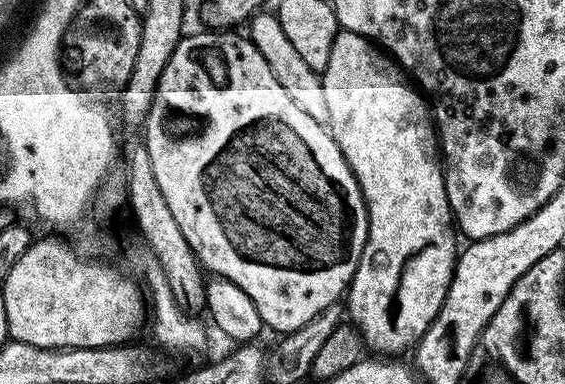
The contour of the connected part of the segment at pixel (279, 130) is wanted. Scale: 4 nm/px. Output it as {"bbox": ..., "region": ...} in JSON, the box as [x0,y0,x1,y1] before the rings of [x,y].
{"bbox":[143,32,369,335],"region":[[[237,32],[205,33],[209,34],[182,37],[167,68],[163,68],[159,88],[153,91],[153,103],[149,105],[149,112],[143,118],[143,141],[151,156],[151,168],[155,168],[155,180],[159,180],[159,188],[167,200],[167,208],[171,208],[175,221],[179,223],[179,229],[183,231],[183,237],[187,244],[191,244],[194,257],[210,275],[226,278],[231,284],[243,288],[243,292],[251,296],[262,323],[268,329],[270,326],[271,329],[278,330],[278,335],[289,335],[314,320],[329,304],[338,301],[348,291],[365,241],[369,238],[369,209],[365,206],[365,198],[357,186],[357,180],[333,135],[324,125],[307,116],[287,96],[286,89],[279,84],[268,67],[267,60],[250,39],[245,36],[240,38]]]}

